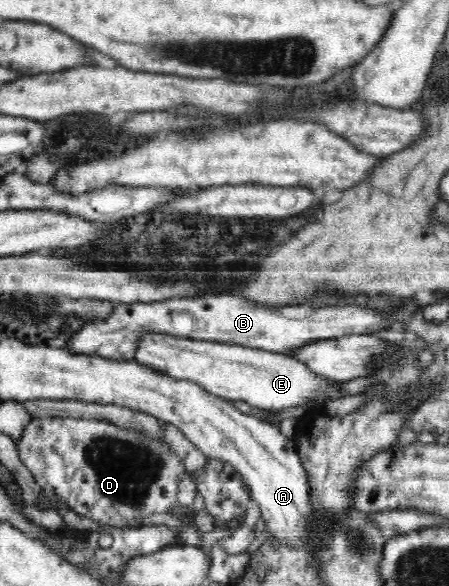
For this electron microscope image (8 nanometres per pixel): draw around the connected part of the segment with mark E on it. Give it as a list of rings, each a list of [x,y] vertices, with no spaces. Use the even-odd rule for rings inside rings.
[[[144,332],[138,337],[135,361],[156,367],[178,380],[193,381],[227,400],[245,401],[252,407],[278,411],[318,399],[342,399],[336,380],[315,374],[300,360],[287,354],[252,349],[242,345],[193,340],[174,334]]]

